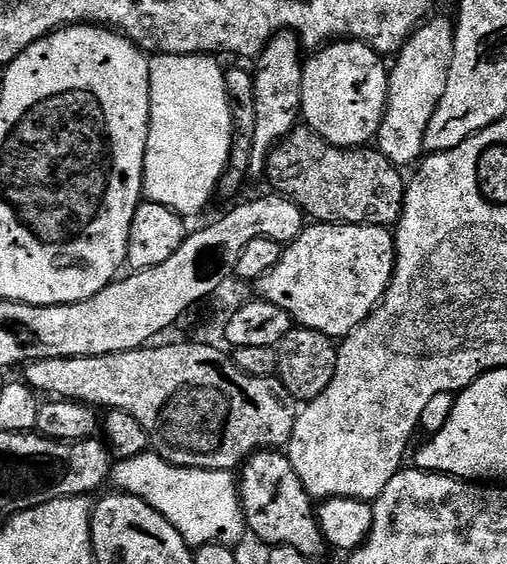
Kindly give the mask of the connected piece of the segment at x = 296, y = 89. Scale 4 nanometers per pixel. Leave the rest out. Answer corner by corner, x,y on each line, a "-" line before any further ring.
285,29
277,33
256,59
254,90
256,91
256,139
254,140
251,170
266,168
267,158
293,129
299,128
302,115
302,88
304,87
304,46
297,33

